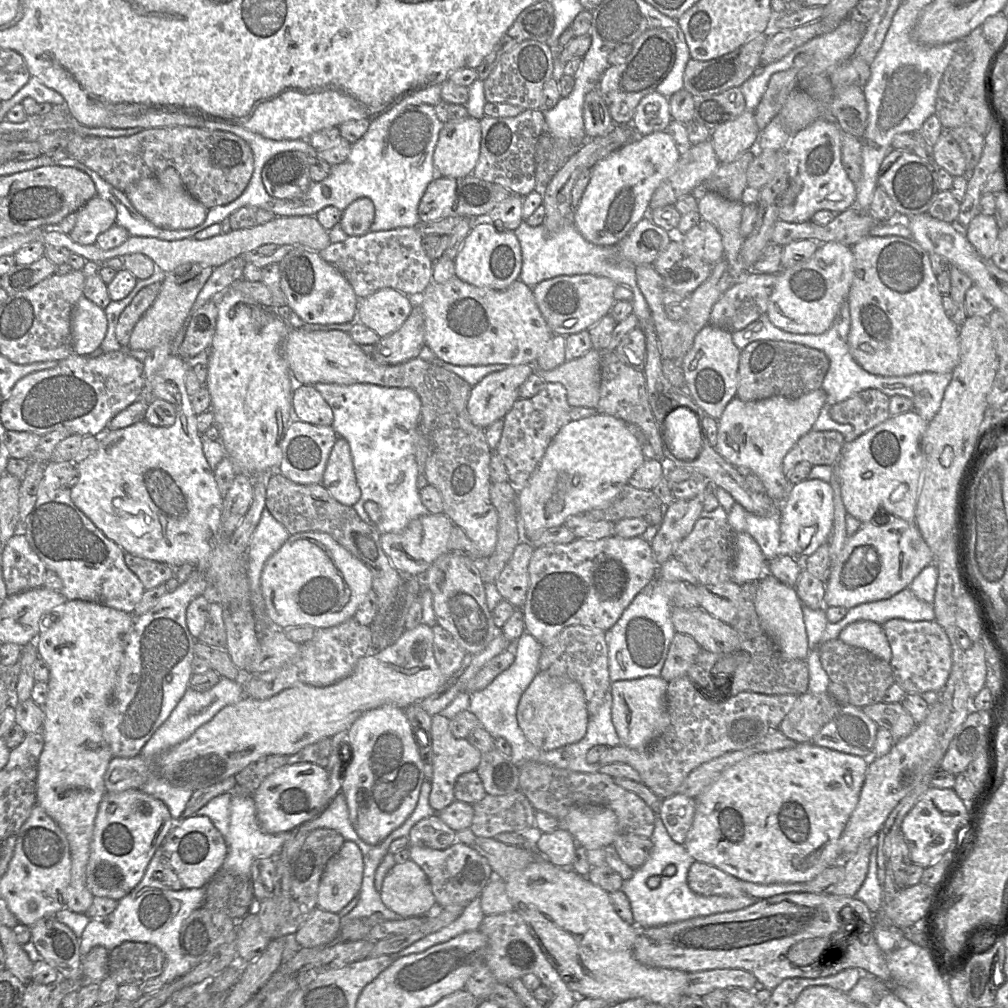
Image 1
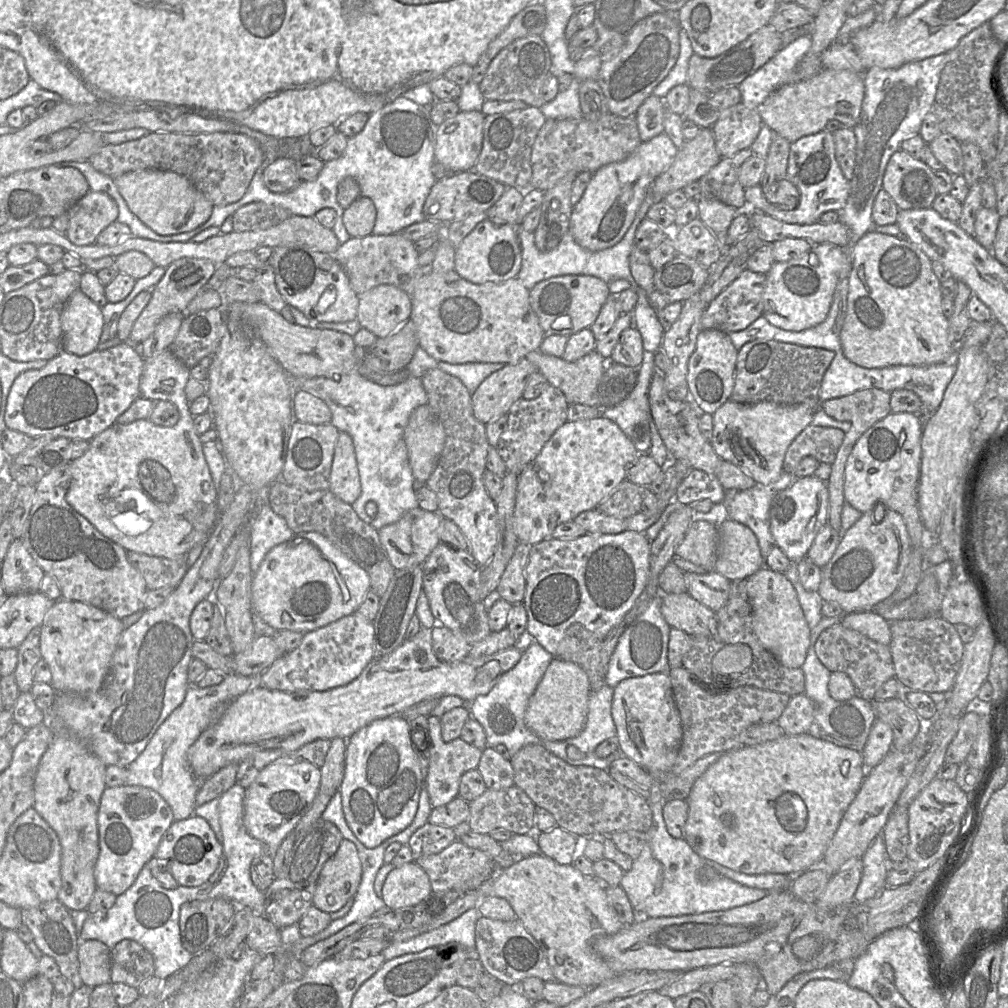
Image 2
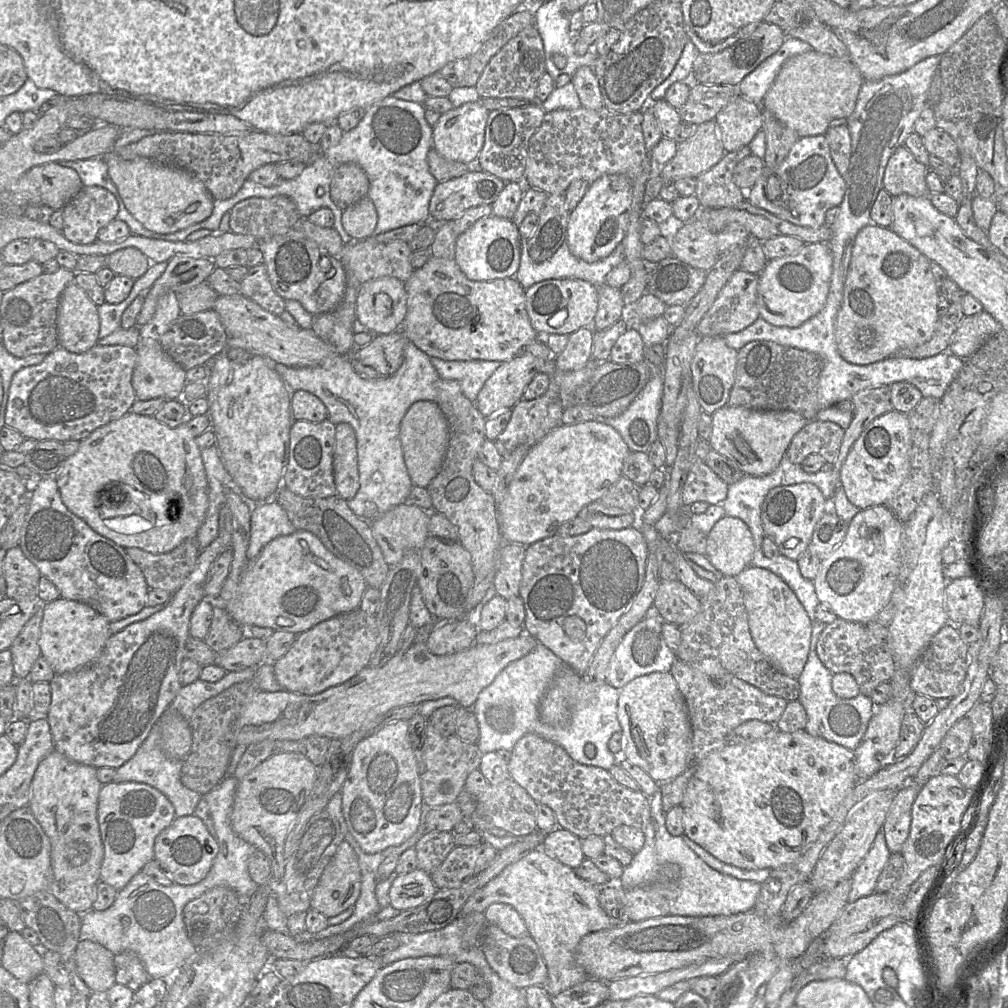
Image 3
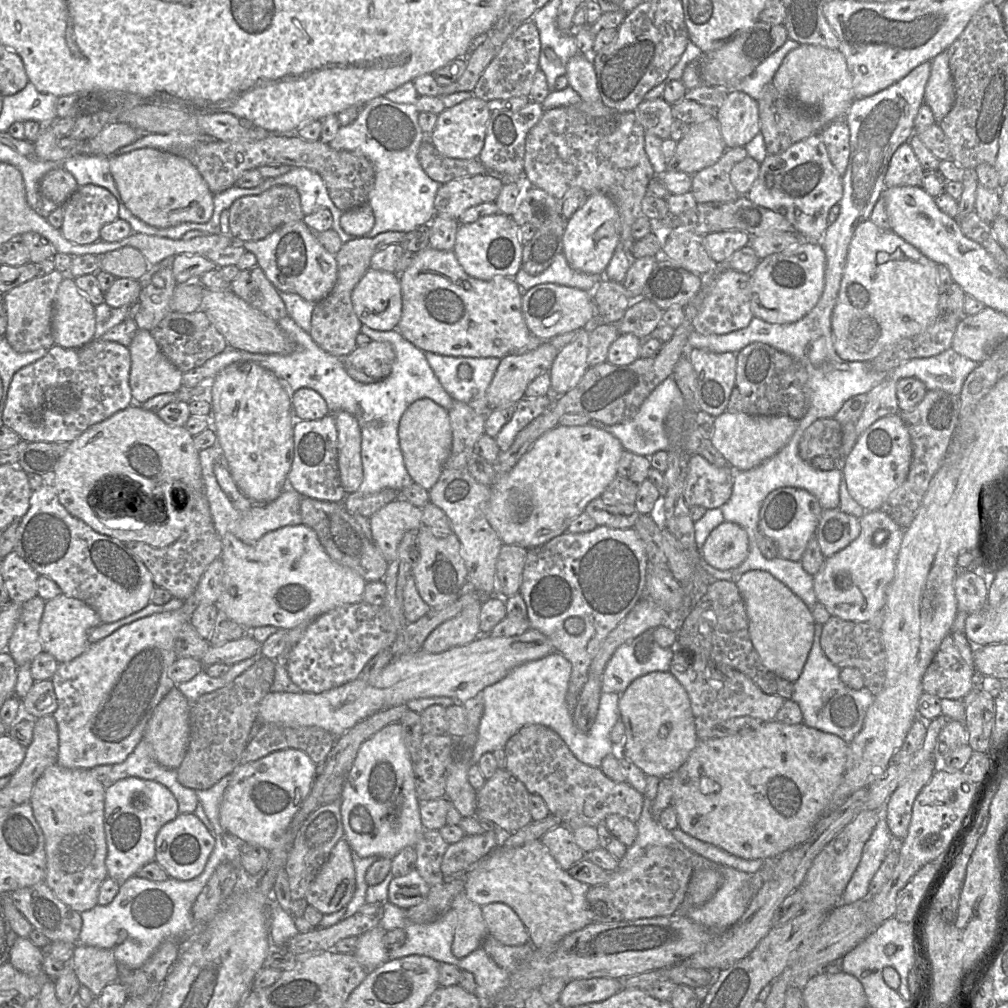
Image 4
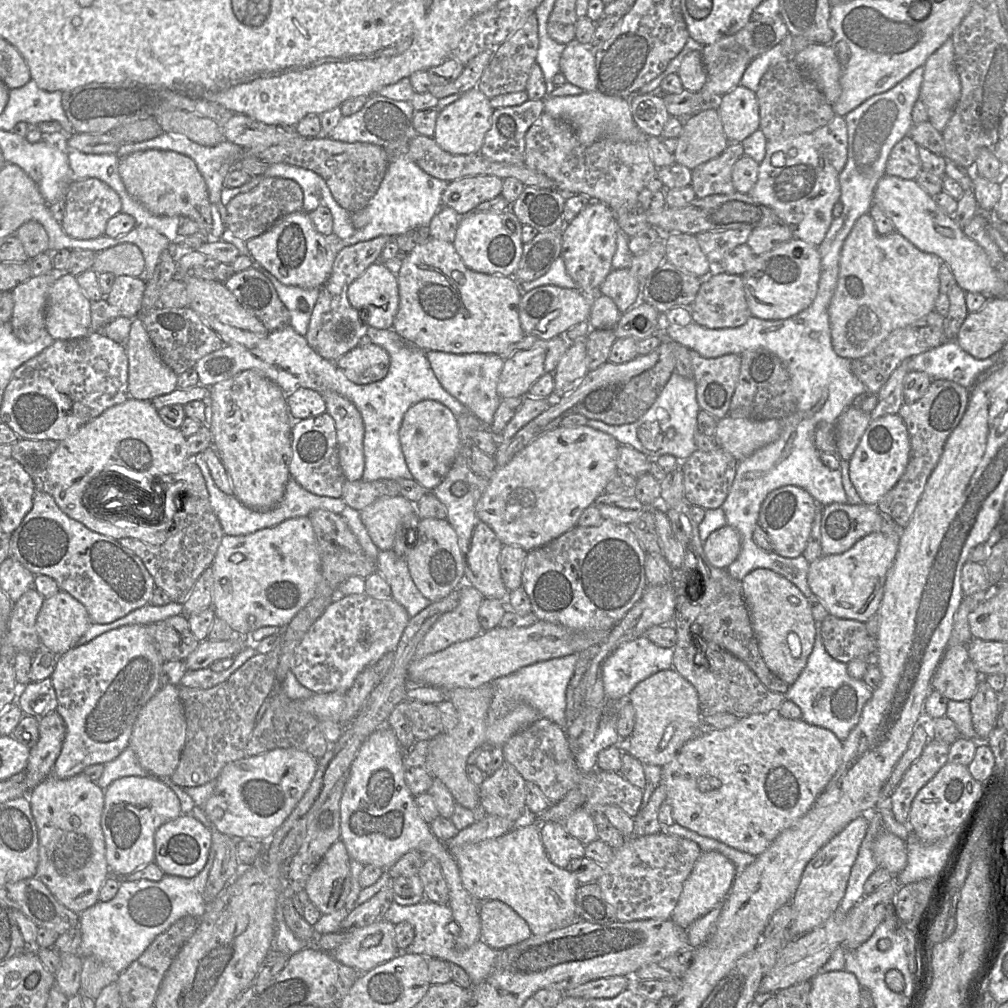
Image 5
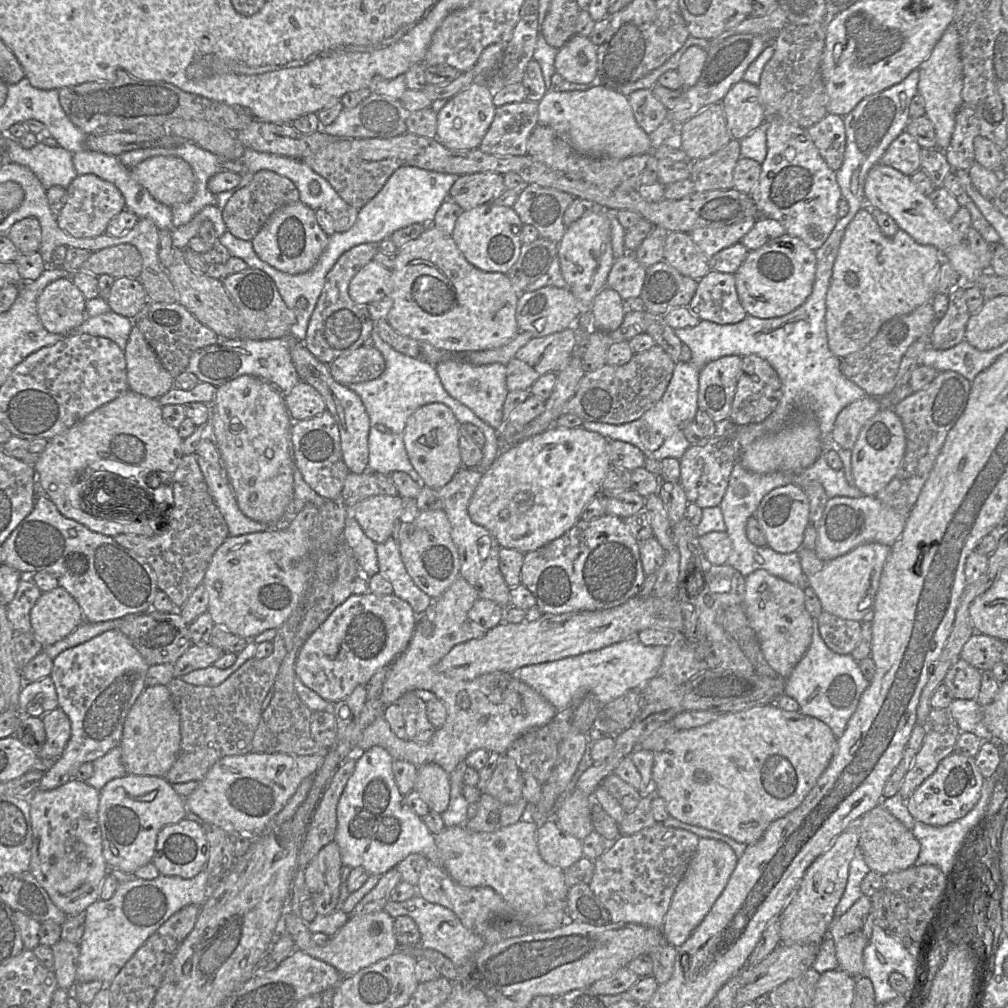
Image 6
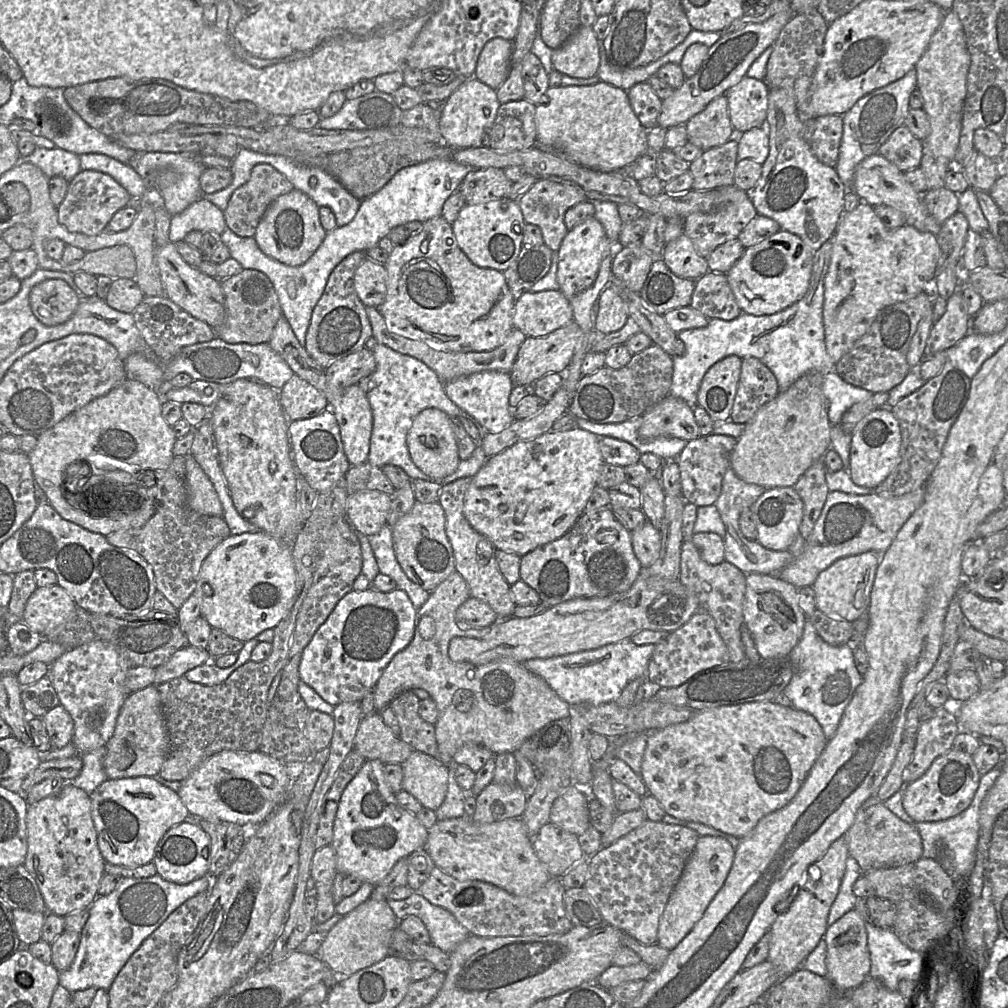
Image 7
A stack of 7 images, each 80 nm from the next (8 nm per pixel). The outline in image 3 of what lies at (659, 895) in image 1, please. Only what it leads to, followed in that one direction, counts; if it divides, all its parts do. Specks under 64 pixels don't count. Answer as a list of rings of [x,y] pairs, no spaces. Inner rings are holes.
[[[656,789],[652,796],[647,797],[650,804],[650,821],[642,830],[645,836],[644,845],[623,868],[622,875],[617,881],[618,886],[624,891],[647,886],[655,881],[663,865],[673,863],[680,867],[680,878],[677,897],[670,905],[669,915],[729,916],[754,909],[761,891],[761,883],[740,880],[711,868],[686,845],[681,836],[673,836],[667,831],[661,791]]]

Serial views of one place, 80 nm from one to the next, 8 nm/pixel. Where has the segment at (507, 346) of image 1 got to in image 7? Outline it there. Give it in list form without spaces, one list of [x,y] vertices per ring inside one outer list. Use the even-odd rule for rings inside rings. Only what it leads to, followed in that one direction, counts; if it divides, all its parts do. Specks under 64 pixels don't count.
[[[441,216],[424,222],[420,233],[412,236],[402,245],[396,245],[389,254],[387,262],[383,265],[387,271],[386,295],[384,302],[377,309],[385,319],[389,330],[393,333],[409,339],[423,341],[437,350],[447,352],[483,352],[491,351],[502,345],[514,328],[512,318],[515,299],[508,288],[503,272],[481,268],[473,264],[458,246],[451,224]]]

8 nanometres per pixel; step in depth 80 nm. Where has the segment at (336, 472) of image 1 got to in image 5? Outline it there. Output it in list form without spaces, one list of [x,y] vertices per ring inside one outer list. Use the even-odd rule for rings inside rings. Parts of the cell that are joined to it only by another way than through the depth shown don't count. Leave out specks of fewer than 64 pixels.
[[[332,390],[321,393],[326,412],[334,419],[338,457],[346,481],[362,479],[364,472],[364,423],[355,405]]]

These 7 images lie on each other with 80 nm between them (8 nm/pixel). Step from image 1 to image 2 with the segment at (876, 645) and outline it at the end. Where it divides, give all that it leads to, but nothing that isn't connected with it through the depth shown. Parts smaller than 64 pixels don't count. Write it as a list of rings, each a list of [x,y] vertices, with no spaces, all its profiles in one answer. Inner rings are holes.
[[[875,611],[855,612],[844,615],[842,625],[855,630],[880,644],[889,646],[891,642],[890,622]]]

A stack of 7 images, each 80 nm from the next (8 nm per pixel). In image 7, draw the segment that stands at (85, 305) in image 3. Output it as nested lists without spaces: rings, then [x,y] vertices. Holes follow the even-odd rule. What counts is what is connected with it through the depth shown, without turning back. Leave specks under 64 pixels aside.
[[[61,279],[36,284],[30,292],[30,306],[37,319],[47,326],[62,324],[78,308],[81,295]]]

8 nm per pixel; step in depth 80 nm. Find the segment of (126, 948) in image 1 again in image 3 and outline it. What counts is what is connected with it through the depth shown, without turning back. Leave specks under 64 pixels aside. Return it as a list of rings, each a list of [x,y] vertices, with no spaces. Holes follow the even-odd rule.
[[[127,950],[116,954],[114,964],[116,983],[127,986],[133,991],[151,978],[140,957],[133,951]]]

